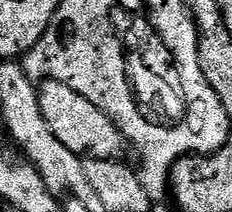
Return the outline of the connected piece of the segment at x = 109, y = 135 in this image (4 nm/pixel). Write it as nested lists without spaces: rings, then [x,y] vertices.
[[[54,79],[42,82],[39,94],[43,117],[47,117],[47,125],[51,125],[51,133],[55,133],[55,137],[59,137],[59,141],[63,141],[67,149],[90,159],[121,159],[124,156],[127,144],[123,133],[113,124],[111,117],[107,117],[107,113],[91,105],[87,97],[75,93],[75,89]]]

